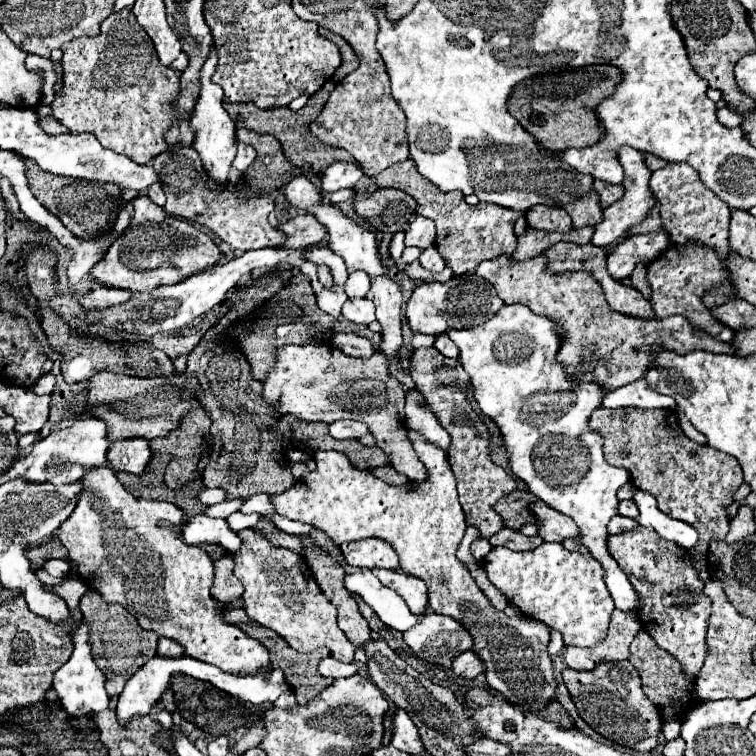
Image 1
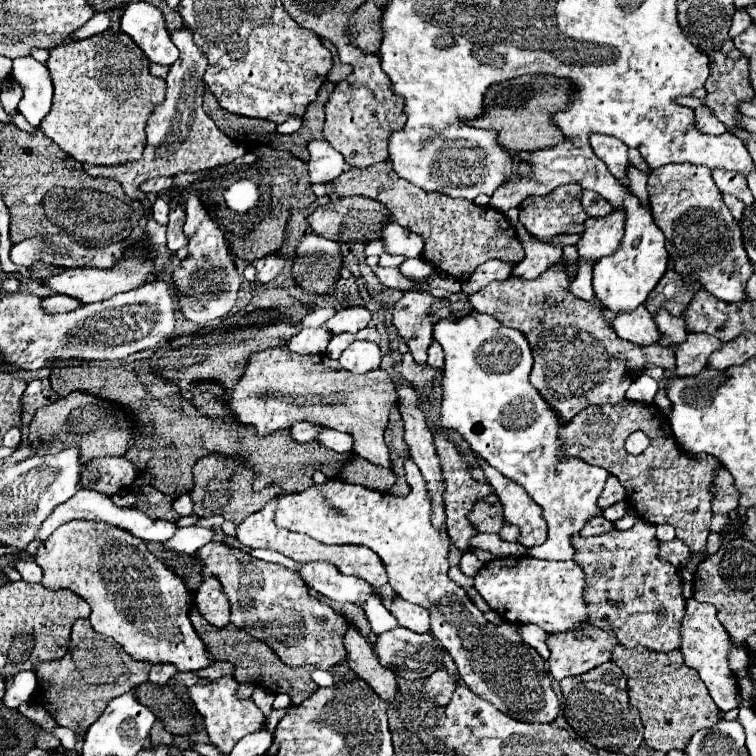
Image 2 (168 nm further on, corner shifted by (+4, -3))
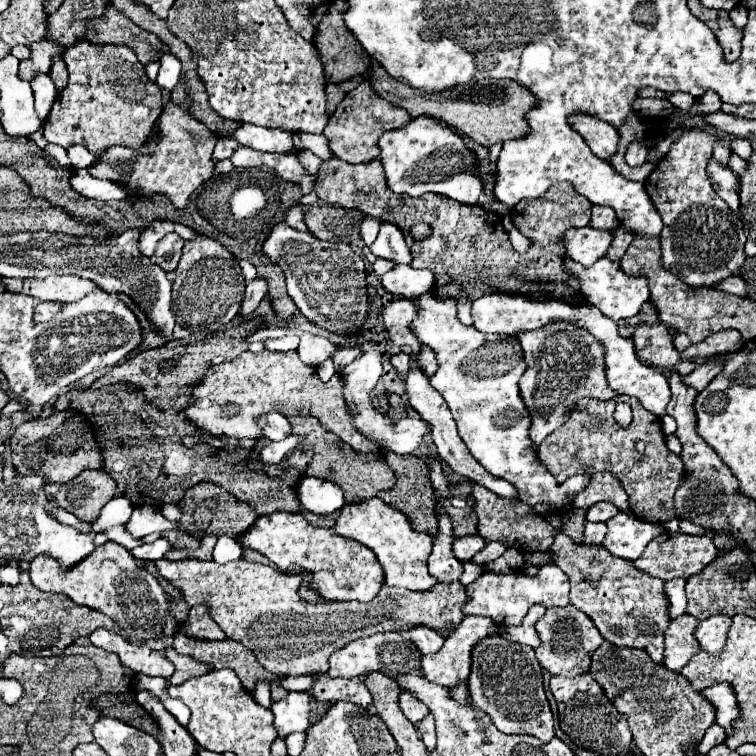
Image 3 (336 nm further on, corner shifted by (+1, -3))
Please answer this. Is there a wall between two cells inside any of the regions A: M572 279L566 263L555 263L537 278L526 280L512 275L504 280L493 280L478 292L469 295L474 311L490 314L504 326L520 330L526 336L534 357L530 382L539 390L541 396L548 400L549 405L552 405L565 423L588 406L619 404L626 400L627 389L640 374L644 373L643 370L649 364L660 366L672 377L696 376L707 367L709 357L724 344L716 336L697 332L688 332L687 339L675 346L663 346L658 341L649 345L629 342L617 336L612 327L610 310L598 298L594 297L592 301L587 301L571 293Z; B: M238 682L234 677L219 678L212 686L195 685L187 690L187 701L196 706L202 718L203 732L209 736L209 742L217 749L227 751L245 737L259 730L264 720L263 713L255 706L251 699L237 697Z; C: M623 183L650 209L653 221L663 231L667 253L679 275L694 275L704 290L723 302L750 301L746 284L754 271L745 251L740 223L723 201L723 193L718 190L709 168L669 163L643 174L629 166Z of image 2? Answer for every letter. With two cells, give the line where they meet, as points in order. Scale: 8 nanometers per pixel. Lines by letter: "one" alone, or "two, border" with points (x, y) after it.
A: two, border (674, 346), (675, 364), (674, 368), (669, 372)
B: one
C: two, border (648, 174), (645, 187), (649, 207)

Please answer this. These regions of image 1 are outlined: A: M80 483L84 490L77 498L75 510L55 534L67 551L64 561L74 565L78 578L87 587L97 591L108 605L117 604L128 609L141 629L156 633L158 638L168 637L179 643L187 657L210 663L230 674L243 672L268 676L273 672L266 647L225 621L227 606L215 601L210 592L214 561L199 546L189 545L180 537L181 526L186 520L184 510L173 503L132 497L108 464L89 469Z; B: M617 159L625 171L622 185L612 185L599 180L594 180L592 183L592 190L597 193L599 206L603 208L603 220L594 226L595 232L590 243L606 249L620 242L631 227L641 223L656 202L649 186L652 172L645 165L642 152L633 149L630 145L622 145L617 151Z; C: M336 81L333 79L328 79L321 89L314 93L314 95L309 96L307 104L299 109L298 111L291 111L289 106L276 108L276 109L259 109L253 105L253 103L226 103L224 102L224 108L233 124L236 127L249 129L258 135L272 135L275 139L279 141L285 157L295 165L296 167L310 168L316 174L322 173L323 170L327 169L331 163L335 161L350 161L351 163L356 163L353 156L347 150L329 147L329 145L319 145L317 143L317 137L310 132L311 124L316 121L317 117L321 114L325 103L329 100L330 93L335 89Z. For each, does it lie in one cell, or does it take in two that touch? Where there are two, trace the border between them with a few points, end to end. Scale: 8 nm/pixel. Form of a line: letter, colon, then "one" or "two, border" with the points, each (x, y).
A: one
B: two, border (622, 185), (623, 192), (620, 198), (603, 209)
C: one

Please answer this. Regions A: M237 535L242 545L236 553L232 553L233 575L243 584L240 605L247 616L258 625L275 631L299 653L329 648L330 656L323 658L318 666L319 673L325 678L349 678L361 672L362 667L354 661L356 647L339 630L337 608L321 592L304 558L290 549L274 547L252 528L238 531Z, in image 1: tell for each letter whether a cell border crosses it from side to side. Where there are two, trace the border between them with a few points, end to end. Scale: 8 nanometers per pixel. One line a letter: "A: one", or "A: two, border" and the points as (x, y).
A: two, border (330, 656), (332, 655), (343, 662), (354, 662)

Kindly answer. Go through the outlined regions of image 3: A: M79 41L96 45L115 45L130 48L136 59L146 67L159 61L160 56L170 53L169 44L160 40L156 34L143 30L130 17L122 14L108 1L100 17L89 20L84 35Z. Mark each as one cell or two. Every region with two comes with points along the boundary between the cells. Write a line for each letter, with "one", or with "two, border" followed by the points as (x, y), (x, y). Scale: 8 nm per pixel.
A: one

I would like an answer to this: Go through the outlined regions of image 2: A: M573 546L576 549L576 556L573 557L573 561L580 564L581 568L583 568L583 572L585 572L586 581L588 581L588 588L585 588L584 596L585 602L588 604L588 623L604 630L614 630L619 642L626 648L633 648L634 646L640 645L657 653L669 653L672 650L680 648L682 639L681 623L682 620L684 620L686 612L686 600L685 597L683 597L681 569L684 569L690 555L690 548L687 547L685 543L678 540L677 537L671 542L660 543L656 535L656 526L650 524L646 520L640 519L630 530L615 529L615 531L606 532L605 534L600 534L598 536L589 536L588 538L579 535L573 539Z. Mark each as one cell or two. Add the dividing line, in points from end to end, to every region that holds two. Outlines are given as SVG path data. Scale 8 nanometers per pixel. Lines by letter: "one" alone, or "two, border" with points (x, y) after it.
A: two, border (660, 543), (659, 557), (670, 561), (680, 569)

